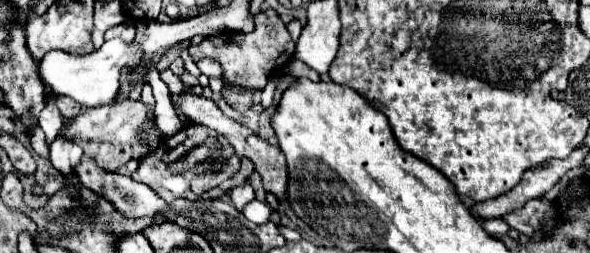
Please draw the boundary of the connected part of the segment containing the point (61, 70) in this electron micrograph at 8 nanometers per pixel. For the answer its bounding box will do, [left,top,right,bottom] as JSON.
[40,39,142,107]

